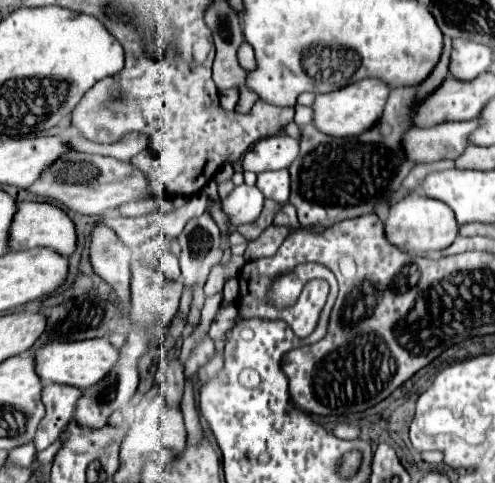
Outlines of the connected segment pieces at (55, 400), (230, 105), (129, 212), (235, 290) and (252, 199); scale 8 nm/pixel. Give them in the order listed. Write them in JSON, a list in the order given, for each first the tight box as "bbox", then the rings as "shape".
[{"bbox":[34,384,82,450],"shape":[[[46,384],[42,390],[42,402],[46,406],[46,416],[40,422],[40,428],[34,438],[36,450],[48,448],[56,442],[62,432],[74,420],[74,404],[82,398],[82,390],[68,384]]]},{"bbox":[220,90,238,112],"shape":[[[224,90],[222,96],[220,96],[220,106],[222,106],[226,112],[230,112],[230,110],[234,110],[236,100],[238,100],[238,92],[236,92],[236,90]]]},{"bbox":[118,200,170,216],"shape":[[[140,200],[140,202],[128,202],[118,208],[118,214],[122,216],[144,216],[150,212],[168,212],[170,204],[166,200]]]},{"bbox":[223,277,239,302],"shape":[[[237,277],[228,278],[223,287],[223,300],[235,302],[239,296],[239,280]]]},{"bbox":[222,184,264,239],"shape":[[[248,184],[236,186],[232,194],[222,202],[223,211],[230,219],[227,239],[238,224],[254,222],[262,212],[262,204],[264,204],[264,196],[256,186],[248,186]]]}]

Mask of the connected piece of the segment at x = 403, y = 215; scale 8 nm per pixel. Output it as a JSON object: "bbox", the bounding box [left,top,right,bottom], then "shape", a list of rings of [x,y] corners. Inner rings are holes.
{"bbox":[384,194,458,250],"shape":[[[408,194],[398,204],[390,206],[388,220],[384,222],[384,232],[390,244],[402,250],[444,250],[448,248],[458,236],[458,222],[454,212],[440,200],[426,198],[422,194]]]}

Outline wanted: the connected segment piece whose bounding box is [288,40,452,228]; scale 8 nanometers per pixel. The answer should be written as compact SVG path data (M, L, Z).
M444 40L444 52L440 62L430 72L426 80L414 86L392 88L390 98L384 108L384 116L376 126L356 138L334 138L318 132L314 124L302 128L300 154L288 168L292 176L290 202L298 210L298 220L302 228L328 228L336 222L358 218L364 214L376 214L380 208L390 206L390 198L400 190L402 180L416 166L408 160L402 136L414 124L412 112L420 106L434 90L450 76L450 40Z

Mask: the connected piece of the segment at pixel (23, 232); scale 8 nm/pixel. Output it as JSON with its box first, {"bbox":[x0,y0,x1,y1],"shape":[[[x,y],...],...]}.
{"bbox":[10,200,76,256],"shape":[[[30,200],[20,202],[10,228],[10,250],[32,250],[36,246],[46,246],[62,256],[70,256],[76,250],[76,224],[56,204],[30,202]]]}

